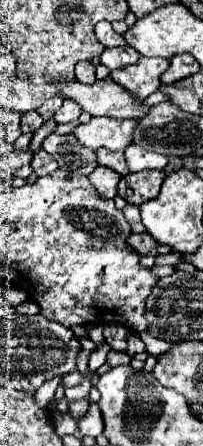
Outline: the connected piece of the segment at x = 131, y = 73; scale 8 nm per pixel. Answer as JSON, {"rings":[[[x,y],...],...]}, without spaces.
{"rings":[[[141,58],[135,66],[125,66],[111,72],[111,78],[115,78],[115,82],[123,88],[131,90],[131,94],[137,94],[137,98],[145,100],[149,94],[159,90],[159,78],[167,68],[167,58]]]}

